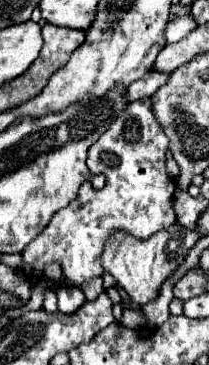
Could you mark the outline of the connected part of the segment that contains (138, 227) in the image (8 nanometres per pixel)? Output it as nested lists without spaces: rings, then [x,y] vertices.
[[[142,98],[138,102],[128,104],[126,110],[100,136],[100,140],[96,144],[92,144],[88,150],[90,174],[104,174],[106,186],[100,190],[94,190],[94,186],[86,180],[78,190],[78,198],[74,198],[74,202],[70,206],[58,210],[52,216],[50,224],[42,230],[42,234],[38,234],[38,238],[30,246],[26,246],[26,250],[22,252],[22,258],[24,258],[22,270],[26,272],[26,276],[36,280],[44,274],[46,264],[58,262],[64,278],[74,286],[82,286],[84,282],[92,280],[94,276],[104,274],[104,268],[100,264],[100,254],[102,254],[102,246],[104,246],[108,234],[112,234],[114,230],[120,228],[136,238],[150,238],[154,232],[174,224],[176,214],[172,208],[172,194],[176,190],[176,184],[166,172],[166,150],[168,150],[168,138],[162,132],[162,126],[158,124],[158,120],[154,118],[154,114],[150,110],[150,98]]]

